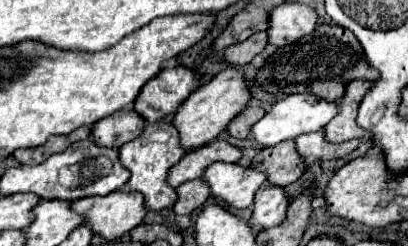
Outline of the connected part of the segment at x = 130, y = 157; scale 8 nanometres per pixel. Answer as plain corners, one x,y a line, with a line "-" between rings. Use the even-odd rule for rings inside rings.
169,120
149,124
139,138
135,138
135,140
131,140
119,148
119,162
131,174
125,188
131,192
141,192
143,200
145,200
145,208
149,212
157,212
157,210
173,206
177,194
175,194
175,188
165,184
165,178
167,178
169,166
173,166
185,152
187,150
181,148
177,130
171,126

